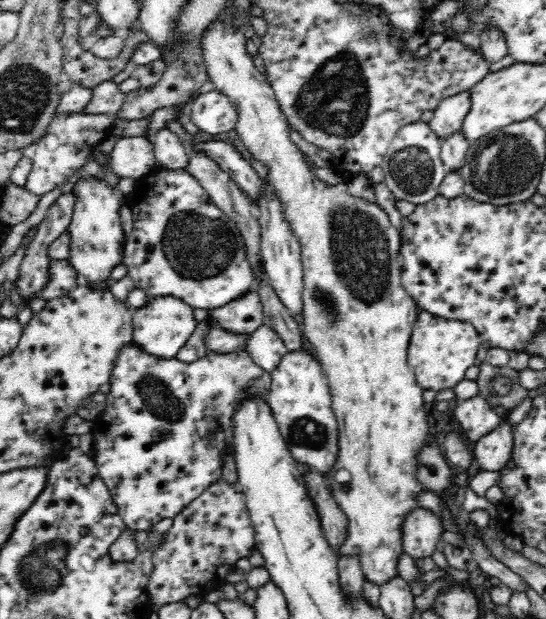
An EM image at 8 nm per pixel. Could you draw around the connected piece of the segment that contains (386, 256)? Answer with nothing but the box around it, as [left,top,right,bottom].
[202,16,428,586]

